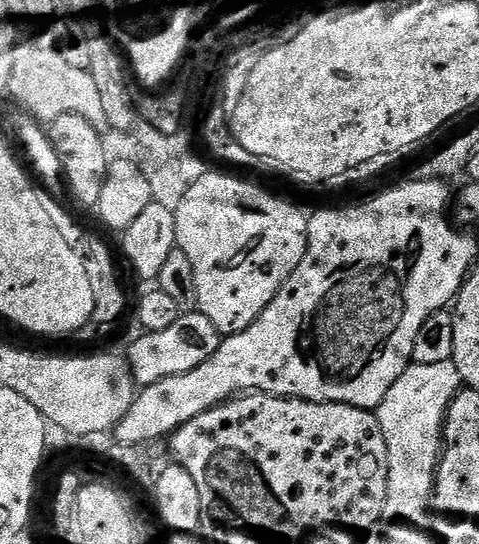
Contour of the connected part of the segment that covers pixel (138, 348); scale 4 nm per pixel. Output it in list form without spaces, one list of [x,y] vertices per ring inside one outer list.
[[[201,312],[179,313],[176,324],[169,325],[162,332],[142,332],[130,346],[128,365],[130,375],[139,387],[151,386],[168,376],[178,376],[184,372],[192,372],[208,360],[222,343],[223,335]]]

